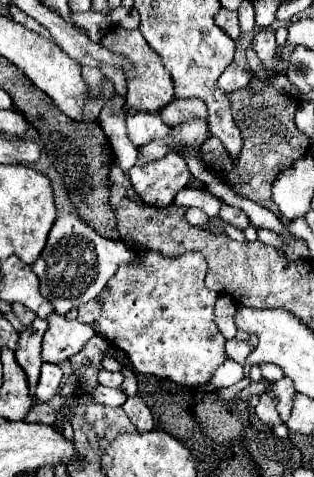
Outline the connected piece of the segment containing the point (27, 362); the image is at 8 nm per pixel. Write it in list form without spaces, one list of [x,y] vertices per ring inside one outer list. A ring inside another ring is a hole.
[[[34,319],[30,327],[26,327],[20,333],[18,339],[18,349],[16,349],[16,361],[22,365],[22,369],[28,375],[30,381],[30,393],[34,397],[34,389],[38,383],[40,367],[42,367],[42,333],[46,331],[46,321],[44,319]]]

